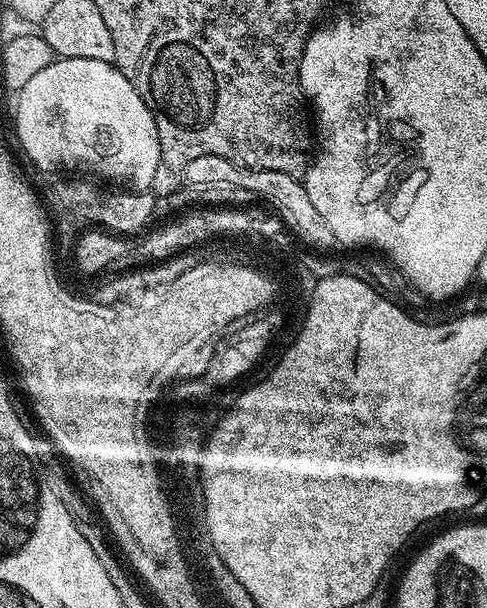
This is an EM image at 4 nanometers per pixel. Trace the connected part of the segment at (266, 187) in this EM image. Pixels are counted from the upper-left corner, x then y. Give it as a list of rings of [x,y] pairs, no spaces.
[[[198,156],[198,158],[200,162],[190,160],[192,170],[186,170],[184,178],[192,178],[192,182],[208,182],[208,178],[212,178],[212,182],[224,182],[224,178],[228,178],[228,182],[236,182],[235,187],[245,186],[250,190],[259,191],[260,194],[265,194],[265,199],[268,201],[276,202],[281,221],[285,225],[294,224],[296,226],[301,243],[321,250],[324,246],[337,242],[334,232],[330,232],[330,224],[322,220],[318,208],[314,208],[314,200],[306,196],[304,183],[297,175],[286,172],[266,172],[265,170],[244,170],[222,156]]]

